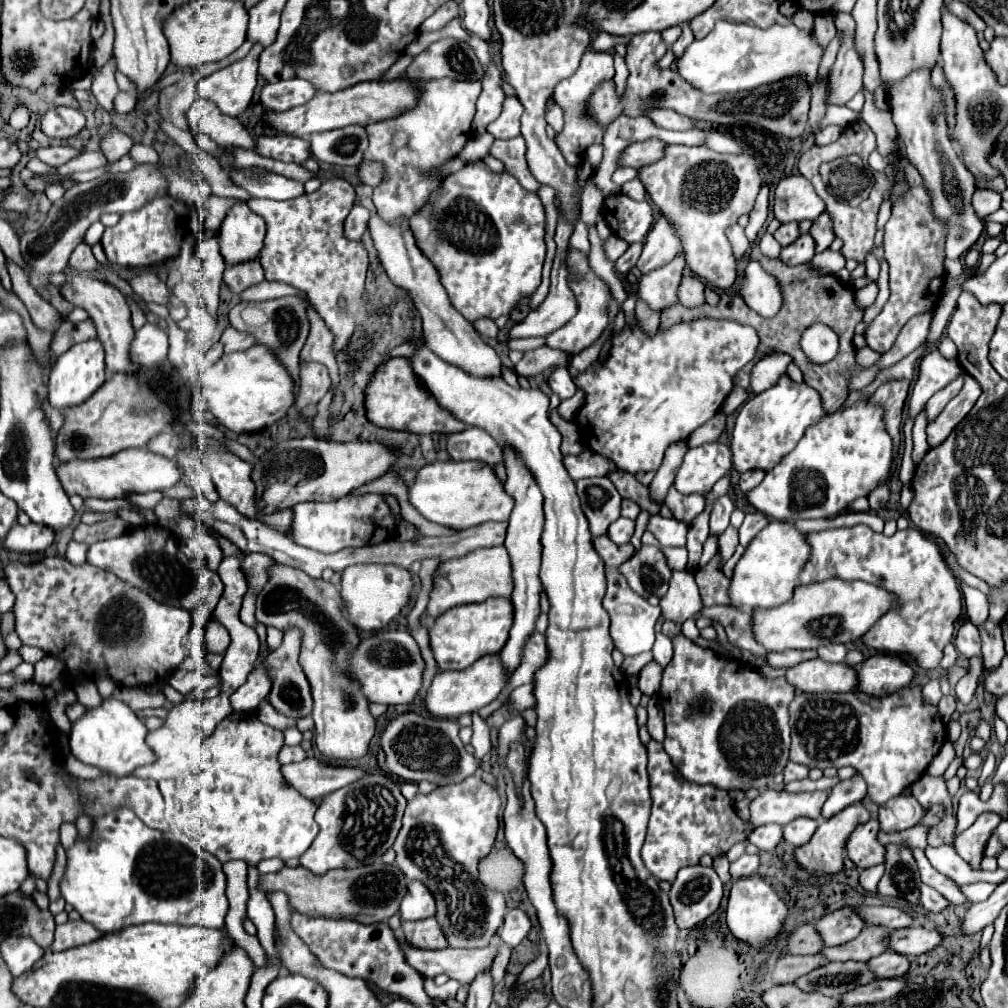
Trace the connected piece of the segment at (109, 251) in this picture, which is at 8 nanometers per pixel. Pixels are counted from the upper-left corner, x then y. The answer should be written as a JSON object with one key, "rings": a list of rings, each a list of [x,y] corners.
{"rings":[[[158,196],[148,206],[122,214],[120,222],[114,228],[106,228],[102,236],[102,248],[106,252],[108,262],[120,266],[156,266],[180,254],[182,238],[176,236],[178,232],[178,214],[182,210],[182,202],[174,200],[172,196]]]}

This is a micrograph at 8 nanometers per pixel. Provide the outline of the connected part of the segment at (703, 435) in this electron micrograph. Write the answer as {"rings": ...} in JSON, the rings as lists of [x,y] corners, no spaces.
{"rings":[[[718,412],[710,422],[702,424],[700,428],[696,428],[690,436],[690,448],[692,446],[702,446],[706,442],[716,442],[720,438],[720,434],[724,432],[724,426],[726,426],[726,416],[722,412]]]}

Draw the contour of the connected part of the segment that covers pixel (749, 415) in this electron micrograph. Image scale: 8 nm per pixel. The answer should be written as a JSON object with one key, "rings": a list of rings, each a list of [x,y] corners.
{"rings":[[[782,374],[780,380],[778,380],[772,388],[768,388],[768,390],[764,390],[764,392],[752,396],[750,400],[746,400],[746,402],[742,404],[742,410],[738,412],[736,426],[734,426],[734,432],[732,432],[732,442],[730,442],[730,448],[732,448],[731,470],[723,478],[720,478],[709,492],[710,494],[708,494],[708,498],[706,498],[706,510],[704,510],[696,520],[690,522],[688,544],[686,544],[686,548],[688,548],[688,552],[690,552],[686,570],[688,570],[690,574],[694,574],[698,562],[700,562],[700,556],[702,556],[702,544],[704,544],[704,540],[708,538],[708,514],[710,514],[710,510],[712,510],[712,498],[720,498],[720,494],[728,494],[732,473],[740,472],[740,474],[742,474],[742,472],[746,472],[746,470],[764,470],[764,472],[766,472],[766,470],[772,470],[772,466],[776,466],[776,462],[780,462],[780,458],[784,458],[784,454],[788,454],[788,452],[796,446],[796,442],[802,438],[804,430],[806,430],[810,424],[820,422],[820,418],[824,418],[824,414],[826,414],[826,410],[822,408],[822,398],[820,398],[820,394],[818,394],[816,390],[812,390],[806,382],[800,382],[800,384],[798,384],[798,382],[790,380],[788,374]]]}

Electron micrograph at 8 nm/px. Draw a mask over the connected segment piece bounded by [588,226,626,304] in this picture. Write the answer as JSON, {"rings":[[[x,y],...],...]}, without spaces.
{"rings":[[[590,226],[588,232],[590,232],[590,244],[592,244],[592,250],[590,250],[590,256],[588,256],[590,270],[592,270],[598,278],[602,278],[602,282],[608,284],[610,292],[612,292],[612,294],[616,296],[616,300],[622,304],[622,302],[626,300],[626,290],[624,290],[624,286],[622,286],[616,270],[614,270],[614,264],[608,262],[606,256],[604,256],[604,250],[602,250],[602,244],[604,244],[604,242],[598,238],[596,226]]]}

